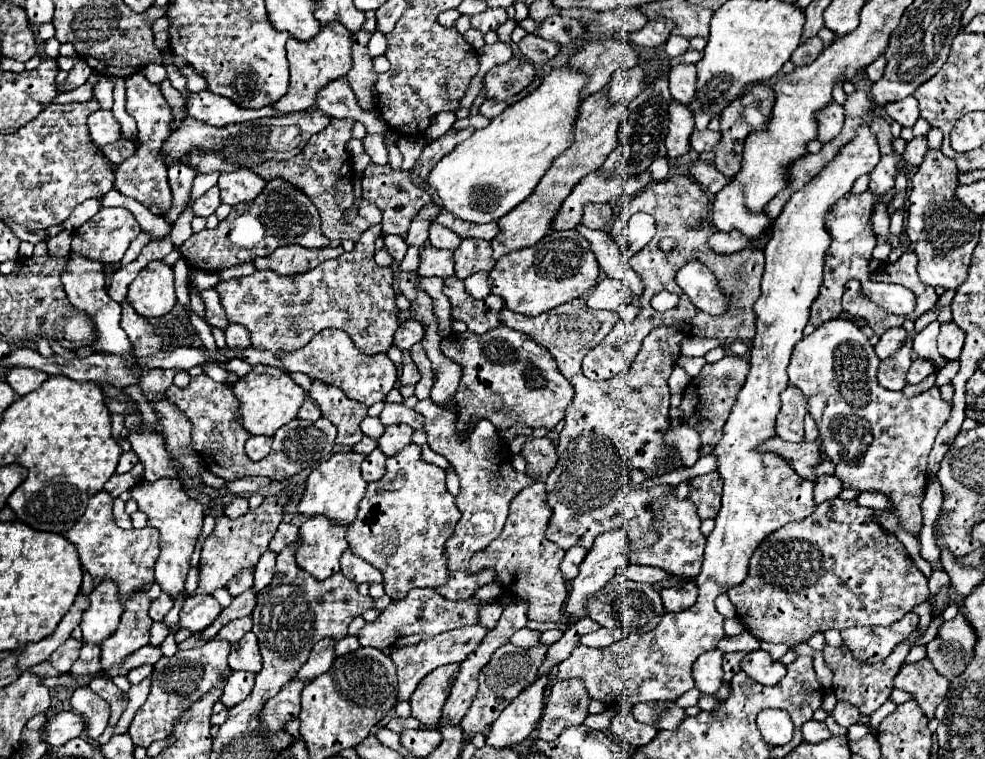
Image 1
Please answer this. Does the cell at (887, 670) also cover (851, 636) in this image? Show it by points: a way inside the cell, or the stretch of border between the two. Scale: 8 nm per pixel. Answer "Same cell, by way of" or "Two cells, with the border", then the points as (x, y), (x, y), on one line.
Two cells, with the border (844, 645), (851, 649), (853, 656), (860, 663), (876, 664), (885, 660), (901, 642), (904, 642), (918, 629)

